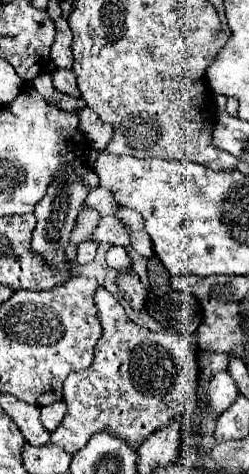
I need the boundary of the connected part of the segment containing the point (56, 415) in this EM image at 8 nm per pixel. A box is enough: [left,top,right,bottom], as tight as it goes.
[40,401,66,433]

